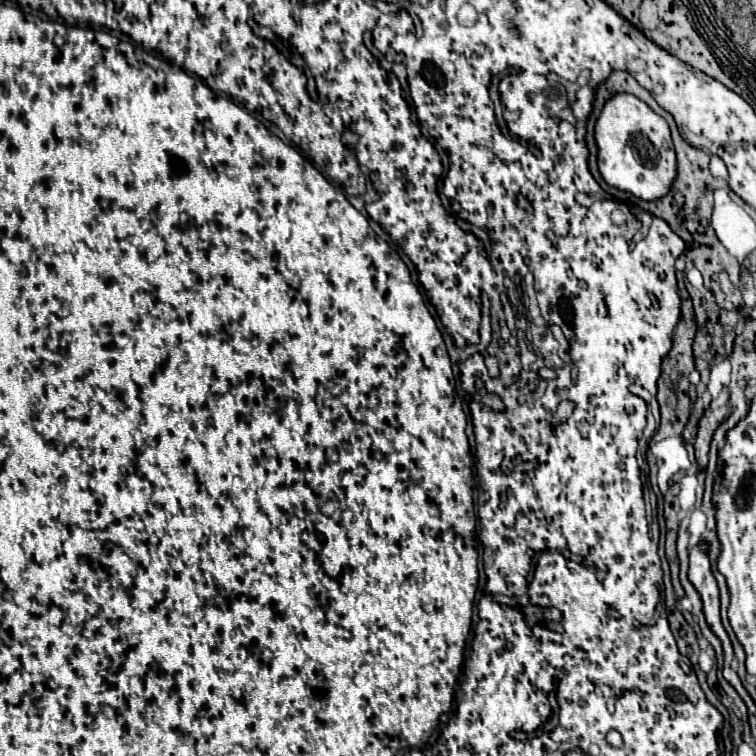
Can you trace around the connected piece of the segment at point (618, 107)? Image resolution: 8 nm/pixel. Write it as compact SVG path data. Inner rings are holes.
M614 93L596 119L594 139L598 145L598 169L608 185L646 201L654 201L668 193L672 177L676 177L676 155L670 129L644 101L630 93Z

